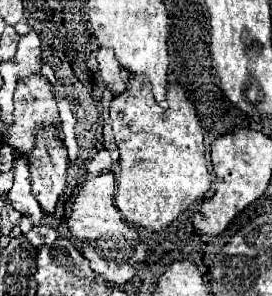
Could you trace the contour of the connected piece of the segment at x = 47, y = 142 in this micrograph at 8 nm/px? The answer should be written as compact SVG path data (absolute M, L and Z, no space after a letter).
M56 128L38 130L36 148L26 154L30 160L30 176L32 176L32 192L40 202L44 214L52 214L56 208L62 190L66 188L66 168L68 154L62 142L54 140Z

